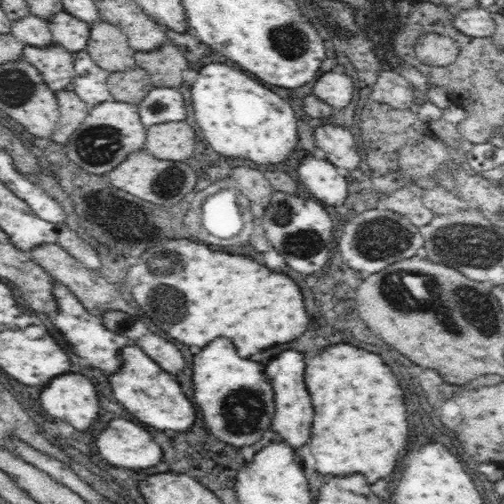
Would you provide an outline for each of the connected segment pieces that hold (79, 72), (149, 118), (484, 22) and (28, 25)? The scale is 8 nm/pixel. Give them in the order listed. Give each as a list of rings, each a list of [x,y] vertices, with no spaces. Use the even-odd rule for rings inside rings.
[[[86,49],[72,53],[74,78],[71,89],[91,108],[106,101],[112,101],[107,83],[109,73],[96,65]]]
[[[153,87],[138,105],[138,113],[145,128],[154,124],[186,120],[182,94],[168,87]]]
[[[478,6],[473,9],[456,11],[452,14],[453,27],[458,32],[472,38],[490,37],[495,31],[496,23],[490,12]]]
[[[30,12],[24,18],[11,21],[11,33],[25,45],[35,47],[54,45],[47,19]]]

